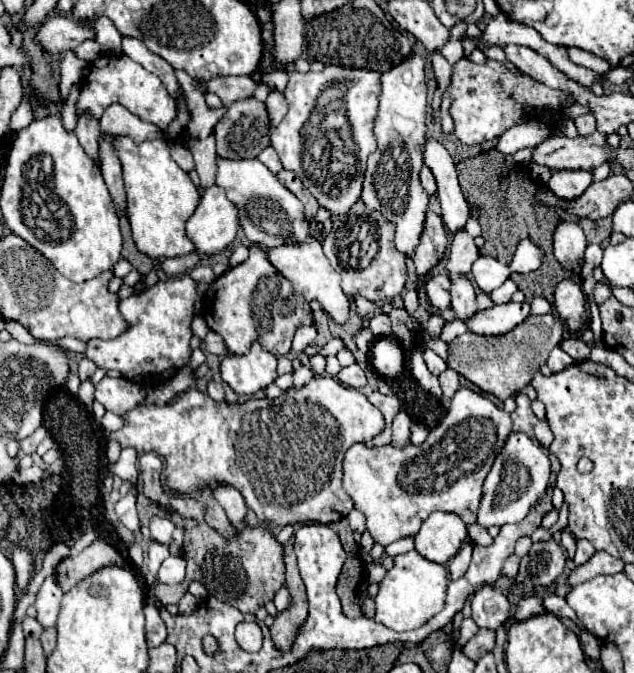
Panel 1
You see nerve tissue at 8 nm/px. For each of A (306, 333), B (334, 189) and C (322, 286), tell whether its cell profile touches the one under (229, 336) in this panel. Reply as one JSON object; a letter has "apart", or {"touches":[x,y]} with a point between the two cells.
{"A":{"touches":[295,332]},"B":"apart","C":{"touches":[284,276]}}

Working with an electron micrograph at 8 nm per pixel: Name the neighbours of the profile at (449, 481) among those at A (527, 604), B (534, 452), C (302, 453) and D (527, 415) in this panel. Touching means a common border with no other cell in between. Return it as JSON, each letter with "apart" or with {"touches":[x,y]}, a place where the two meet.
{"A":"apart","B":{"touches":[487,474]},"C":{"touches":[342,471]},"D":{"touches":[511,421]}}

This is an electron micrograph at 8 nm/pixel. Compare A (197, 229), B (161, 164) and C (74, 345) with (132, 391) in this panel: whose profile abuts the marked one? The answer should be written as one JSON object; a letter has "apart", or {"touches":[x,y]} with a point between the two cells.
{"A":"apart","B":"apart","C":"apart"}

